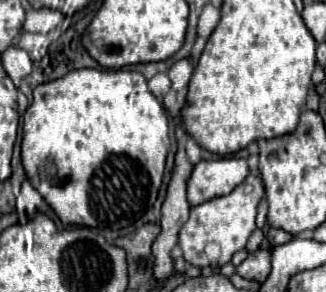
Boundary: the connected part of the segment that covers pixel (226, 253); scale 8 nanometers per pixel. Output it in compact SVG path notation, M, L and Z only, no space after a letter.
M249 173L249 177L239 187L235 187L229 195L215 197L215 199L209 199L205 203L201 203L201 205L191 207L191 215L179 231L179 247L183 249L185 261L195 265L195 267L207 267L211 261L207 259L203 249L205 249L207 243L219 243L221 257L217 261L217 267L229 263L233 253L243 249L247 245L249 235L255 231L257 203L261 201L263 193L265 193L263 181L259 177L255 177L253 173Z

